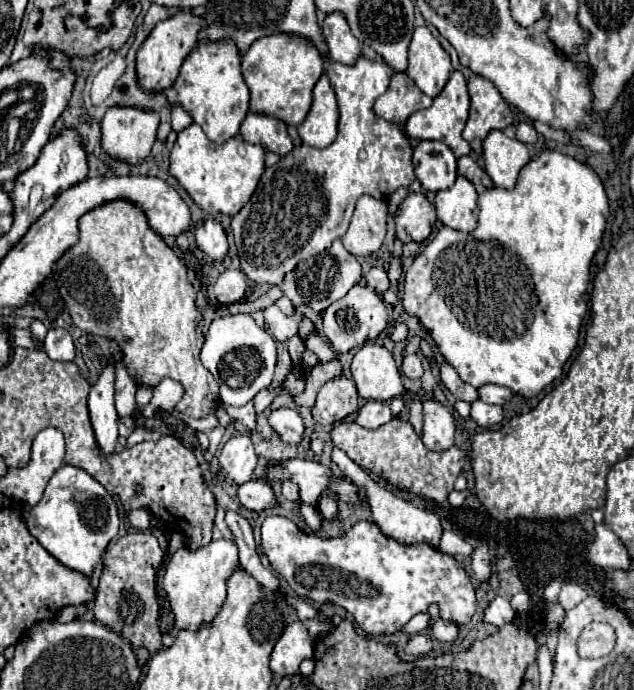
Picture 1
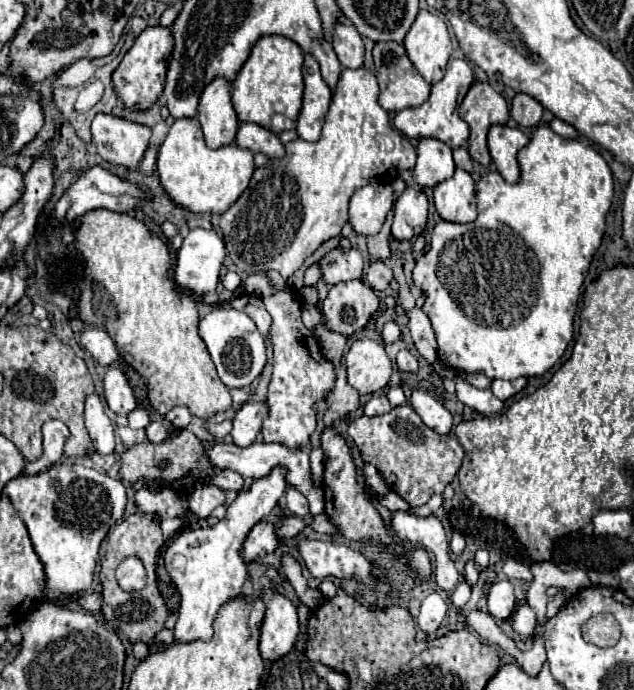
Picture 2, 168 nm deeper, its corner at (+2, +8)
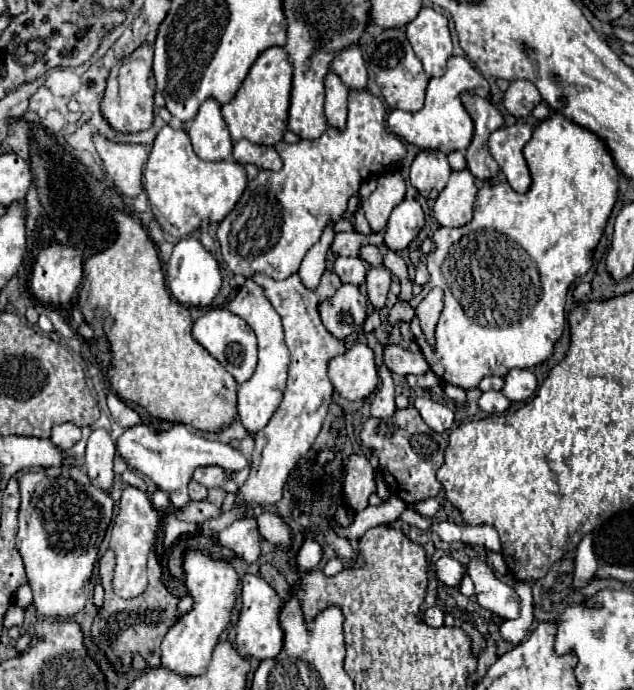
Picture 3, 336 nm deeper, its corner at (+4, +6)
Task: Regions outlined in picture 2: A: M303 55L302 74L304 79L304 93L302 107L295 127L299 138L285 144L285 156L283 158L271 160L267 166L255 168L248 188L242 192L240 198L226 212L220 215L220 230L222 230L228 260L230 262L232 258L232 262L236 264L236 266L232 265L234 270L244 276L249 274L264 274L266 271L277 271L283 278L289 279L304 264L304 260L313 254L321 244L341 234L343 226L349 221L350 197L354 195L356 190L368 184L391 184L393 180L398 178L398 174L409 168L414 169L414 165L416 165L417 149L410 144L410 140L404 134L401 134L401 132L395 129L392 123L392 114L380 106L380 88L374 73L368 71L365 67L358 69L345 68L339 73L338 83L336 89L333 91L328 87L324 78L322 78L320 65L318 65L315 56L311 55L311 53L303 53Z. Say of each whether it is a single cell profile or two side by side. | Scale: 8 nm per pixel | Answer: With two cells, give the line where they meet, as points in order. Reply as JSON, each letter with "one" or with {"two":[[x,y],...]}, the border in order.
{"A":{"two":[[333,91],[324,117],[322,131],[317,140],[308,141],[299,137]]}}

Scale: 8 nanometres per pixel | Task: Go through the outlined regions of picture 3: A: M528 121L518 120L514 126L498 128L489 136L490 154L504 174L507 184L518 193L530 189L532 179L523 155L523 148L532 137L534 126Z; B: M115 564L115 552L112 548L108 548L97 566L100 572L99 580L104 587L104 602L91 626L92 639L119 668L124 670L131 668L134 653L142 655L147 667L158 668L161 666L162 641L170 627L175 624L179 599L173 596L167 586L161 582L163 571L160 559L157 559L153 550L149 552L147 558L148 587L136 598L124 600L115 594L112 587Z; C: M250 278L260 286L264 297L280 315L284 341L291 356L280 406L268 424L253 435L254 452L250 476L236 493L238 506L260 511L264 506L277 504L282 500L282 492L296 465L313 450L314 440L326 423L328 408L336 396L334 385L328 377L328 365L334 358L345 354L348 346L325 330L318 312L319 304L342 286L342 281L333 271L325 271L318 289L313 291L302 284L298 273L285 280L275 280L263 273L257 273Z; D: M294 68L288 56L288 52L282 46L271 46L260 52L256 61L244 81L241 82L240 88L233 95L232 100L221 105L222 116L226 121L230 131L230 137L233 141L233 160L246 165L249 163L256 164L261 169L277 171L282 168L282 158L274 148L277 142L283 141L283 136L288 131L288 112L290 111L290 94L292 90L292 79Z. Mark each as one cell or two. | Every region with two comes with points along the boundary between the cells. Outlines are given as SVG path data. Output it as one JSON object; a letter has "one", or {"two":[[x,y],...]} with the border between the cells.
{"A":"one","B":"one","C":"one","D":{"two":[[233,143],[238,139],[244,138],[256,143],[273,145]]}}

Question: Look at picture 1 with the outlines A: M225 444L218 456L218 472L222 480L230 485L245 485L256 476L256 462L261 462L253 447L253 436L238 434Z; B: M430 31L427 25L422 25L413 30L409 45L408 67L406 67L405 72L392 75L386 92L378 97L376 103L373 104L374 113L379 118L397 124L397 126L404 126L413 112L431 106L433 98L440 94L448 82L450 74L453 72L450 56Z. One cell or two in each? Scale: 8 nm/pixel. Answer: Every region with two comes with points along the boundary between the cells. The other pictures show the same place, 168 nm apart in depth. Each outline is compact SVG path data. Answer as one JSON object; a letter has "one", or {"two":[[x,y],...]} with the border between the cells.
{"A":"one","B":{"two":[[404,73],[420,90],[432,99]]}}

